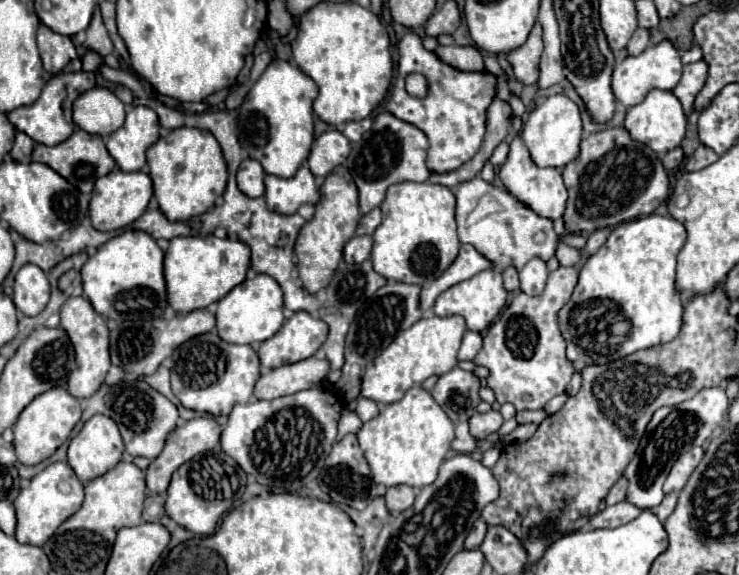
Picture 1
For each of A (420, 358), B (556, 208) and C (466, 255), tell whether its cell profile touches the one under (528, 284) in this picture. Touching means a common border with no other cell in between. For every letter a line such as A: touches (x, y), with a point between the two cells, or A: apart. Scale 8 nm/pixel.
A: apart
B: apart
C: apart

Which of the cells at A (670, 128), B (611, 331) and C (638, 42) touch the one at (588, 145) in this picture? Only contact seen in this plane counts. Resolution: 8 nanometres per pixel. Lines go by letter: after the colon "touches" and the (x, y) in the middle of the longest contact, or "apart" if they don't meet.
A: touches (641, 142)
B: touches (634, 218)
C: apart

